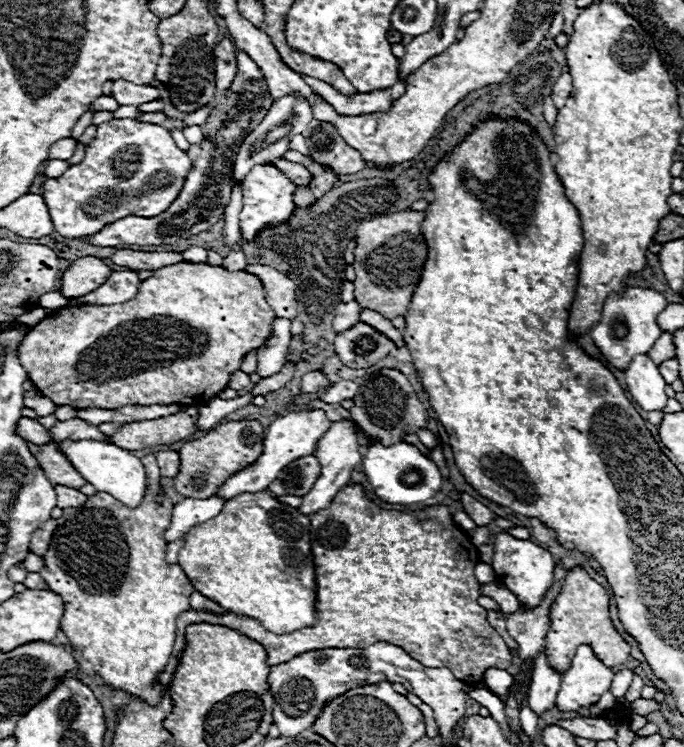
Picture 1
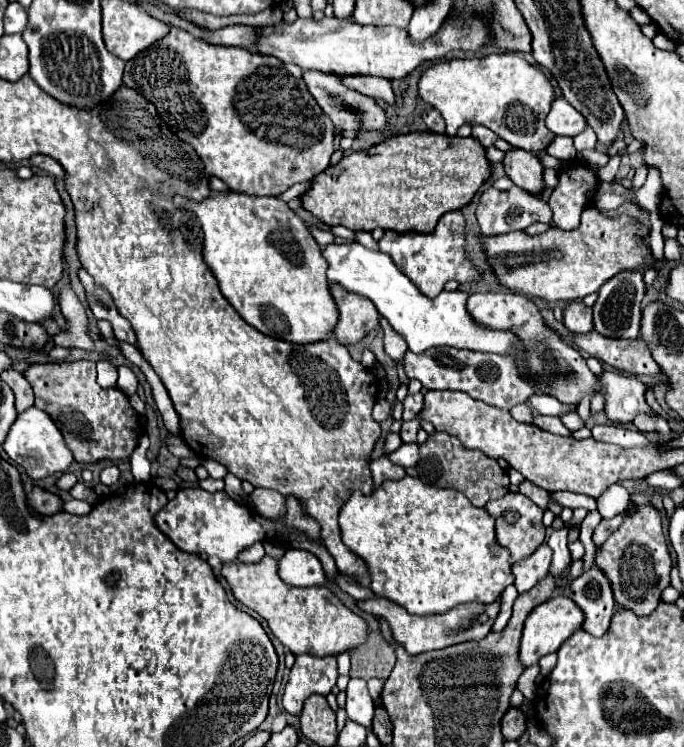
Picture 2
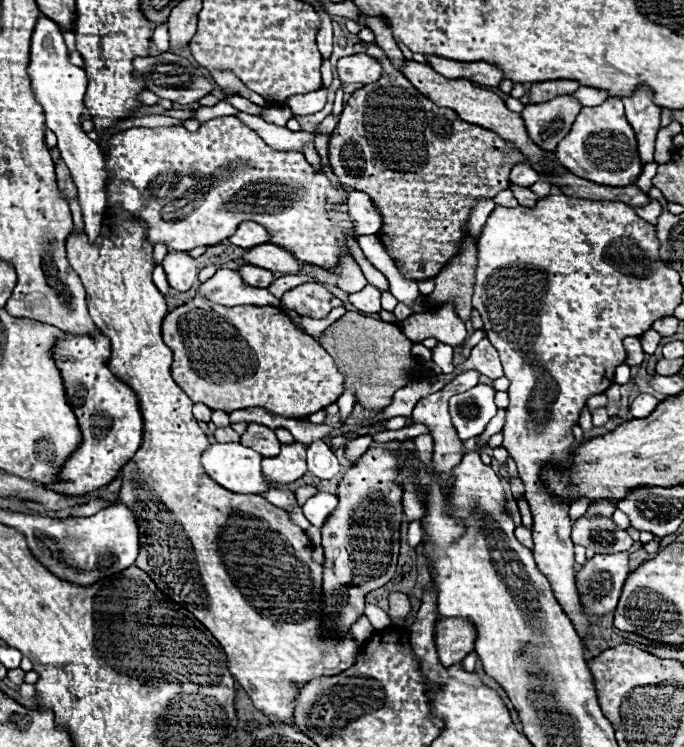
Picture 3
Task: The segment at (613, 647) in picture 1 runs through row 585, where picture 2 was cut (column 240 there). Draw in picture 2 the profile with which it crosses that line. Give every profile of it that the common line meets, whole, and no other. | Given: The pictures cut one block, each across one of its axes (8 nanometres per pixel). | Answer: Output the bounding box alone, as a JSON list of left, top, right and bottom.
[222,556,368,656]

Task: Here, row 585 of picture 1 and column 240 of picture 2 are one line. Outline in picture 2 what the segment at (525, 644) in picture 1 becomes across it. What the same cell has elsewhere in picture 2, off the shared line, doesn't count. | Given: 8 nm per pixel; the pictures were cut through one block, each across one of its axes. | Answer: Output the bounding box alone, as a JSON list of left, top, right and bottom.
[240,544,264,564]

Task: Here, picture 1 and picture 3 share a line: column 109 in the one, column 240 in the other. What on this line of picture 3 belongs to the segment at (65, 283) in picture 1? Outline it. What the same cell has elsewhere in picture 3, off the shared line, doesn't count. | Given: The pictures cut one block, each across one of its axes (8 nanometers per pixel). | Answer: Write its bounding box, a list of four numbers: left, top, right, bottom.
[238,264,276,288]

